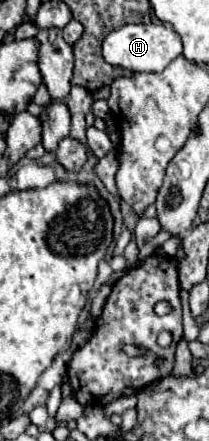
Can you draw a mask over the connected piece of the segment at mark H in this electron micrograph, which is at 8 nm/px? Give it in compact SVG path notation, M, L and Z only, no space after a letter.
M165 22L125 24L123 28L107 34L103 40L103 58L113 66L121 66L131 72L161 72L171 60L181 56L181 52L183 42L179 34Z

